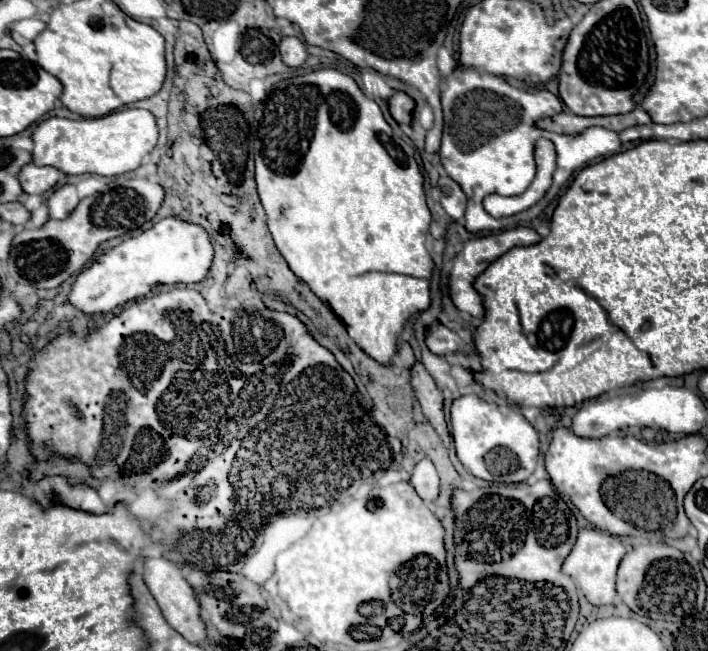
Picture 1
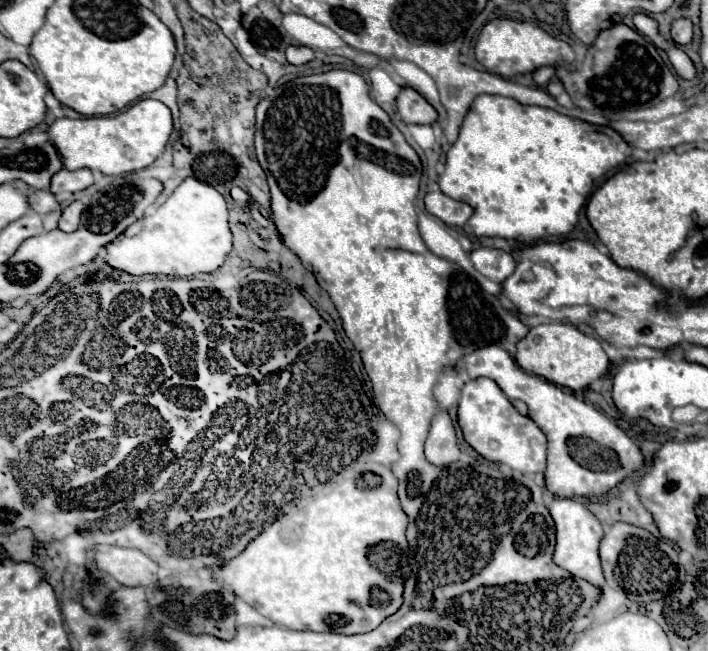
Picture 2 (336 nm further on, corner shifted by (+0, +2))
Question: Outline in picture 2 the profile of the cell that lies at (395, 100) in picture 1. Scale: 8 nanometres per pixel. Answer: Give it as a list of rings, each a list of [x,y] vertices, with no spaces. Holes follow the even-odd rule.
[[[404,87],[396,101],[404,123],[434,123],[438,117],[436,109],[412,87]]]

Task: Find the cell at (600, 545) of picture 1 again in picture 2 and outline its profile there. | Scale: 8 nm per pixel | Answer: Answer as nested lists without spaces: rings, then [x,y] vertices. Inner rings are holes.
[[[554,499],[548,503],[548,509],[556,523],[556,551],[554,551],[554,563],[566,571],[570,571],[574,577],[580,577],[588,581],[590,585],[604,589],[606,581],[602,575],[598,545],[604,537],[602,523],[578,501],[578,499]]]

